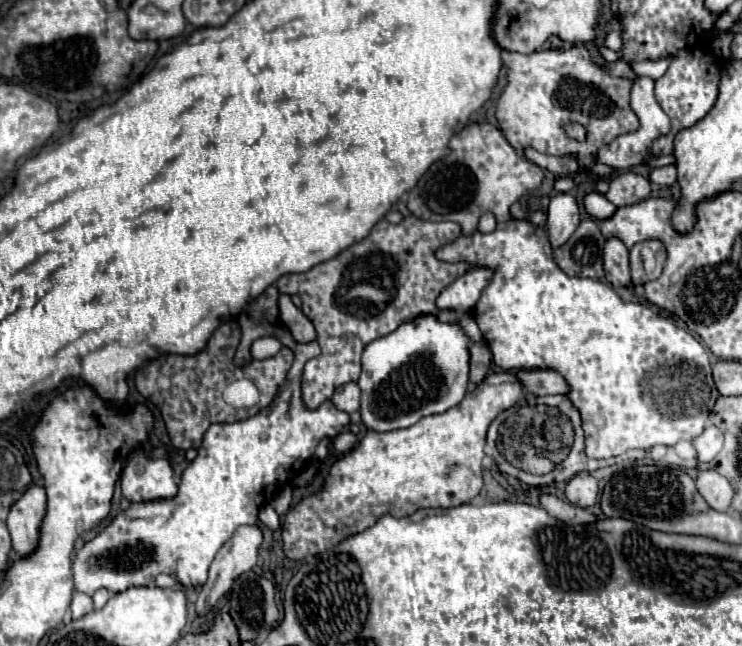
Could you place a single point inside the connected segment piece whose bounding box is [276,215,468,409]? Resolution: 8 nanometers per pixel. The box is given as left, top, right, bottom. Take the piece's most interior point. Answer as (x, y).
(401, 278)

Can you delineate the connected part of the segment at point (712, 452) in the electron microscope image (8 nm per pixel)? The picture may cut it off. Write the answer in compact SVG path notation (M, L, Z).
M714 425L706 427L702 431L702 435L698 435L692 441L694 447L696 447L696 453L698 453L698 461L700 463L710 463L720 453L722 441L724 441L724 437L722 437L722 433L720 433L718 427L714 427Z

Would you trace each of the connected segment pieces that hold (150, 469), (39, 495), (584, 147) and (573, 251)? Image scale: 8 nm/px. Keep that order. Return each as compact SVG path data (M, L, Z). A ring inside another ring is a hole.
M134 451L122 471L122 495L130 503L170 499L178 493L172 467L166 459L148 459Z
M32 483L26 493L10 507L8 531L12 537L14 551L24 557L30 555L40 537L40 523L46 513L46 491L42 485Z
M582 45L534 51L530 55L502 51L502 61L508 69L508 83L498 97L496 119L510 145L518 151L530 145L546 155L572 153L582 167L588 167L592 177L610 177L614 169L592 161L592 155L614 137L638 129L638 117L630 109L632 81L604 73L600 65L588 59L588 51ZM568 121L582 123L588 129L588 137L584 141L568 139L562 129Z
M584 219L574 235L564 245L554 249L554 261L570 277L602 279L602 249L604 235L600 233L600 227L592 219Z

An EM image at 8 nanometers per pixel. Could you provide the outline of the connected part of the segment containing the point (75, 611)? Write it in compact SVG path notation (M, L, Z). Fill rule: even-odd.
M74 593L70 609L72 609L72 619L80 619L82 615L86 615L94 609L92 607L92 597L86 595L86 593Z

